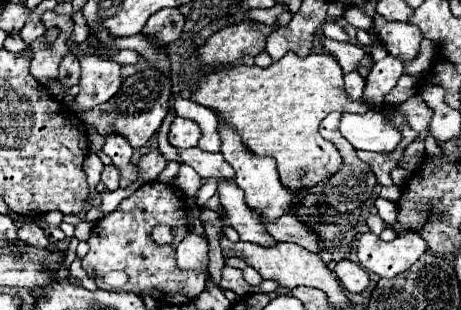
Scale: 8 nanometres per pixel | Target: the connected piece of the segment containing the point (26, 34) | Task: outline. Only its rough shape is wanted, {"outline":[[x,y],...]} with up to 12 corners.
{"outline":[[33,16],[27,20],[23,30],[19,30],[25,50],[19,54],[31,54],[31,42],[45,34],[39,24],[41,18]]}

